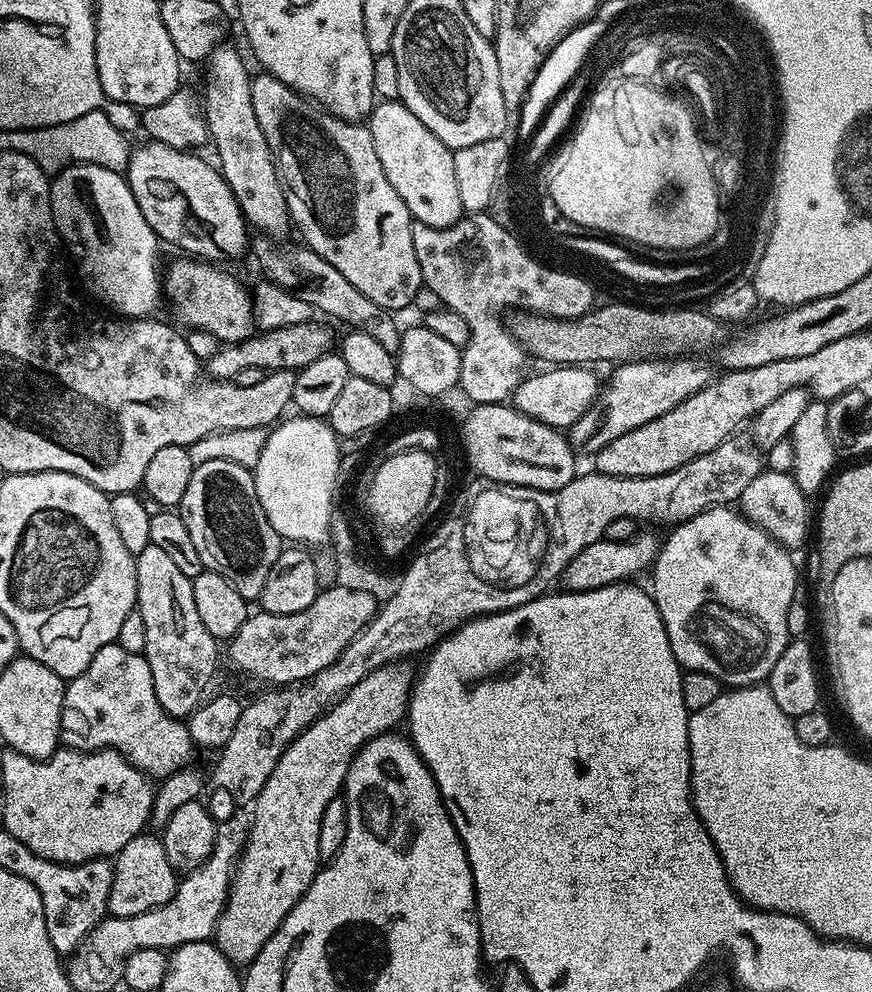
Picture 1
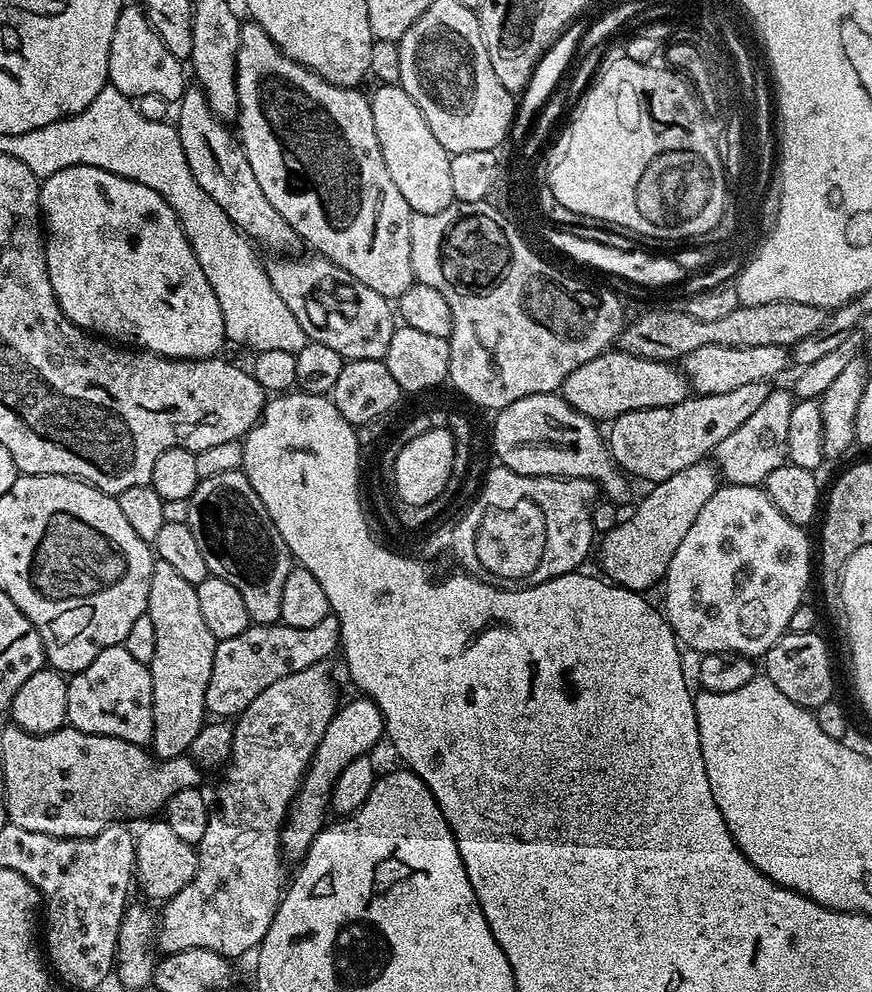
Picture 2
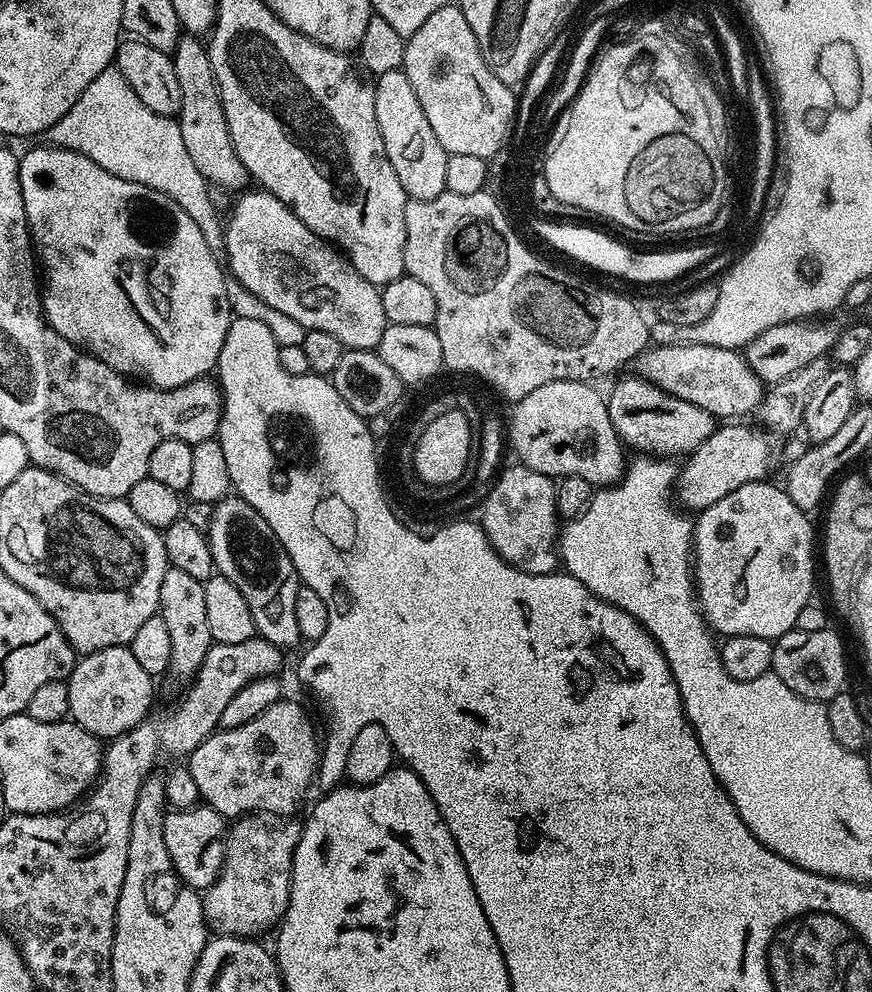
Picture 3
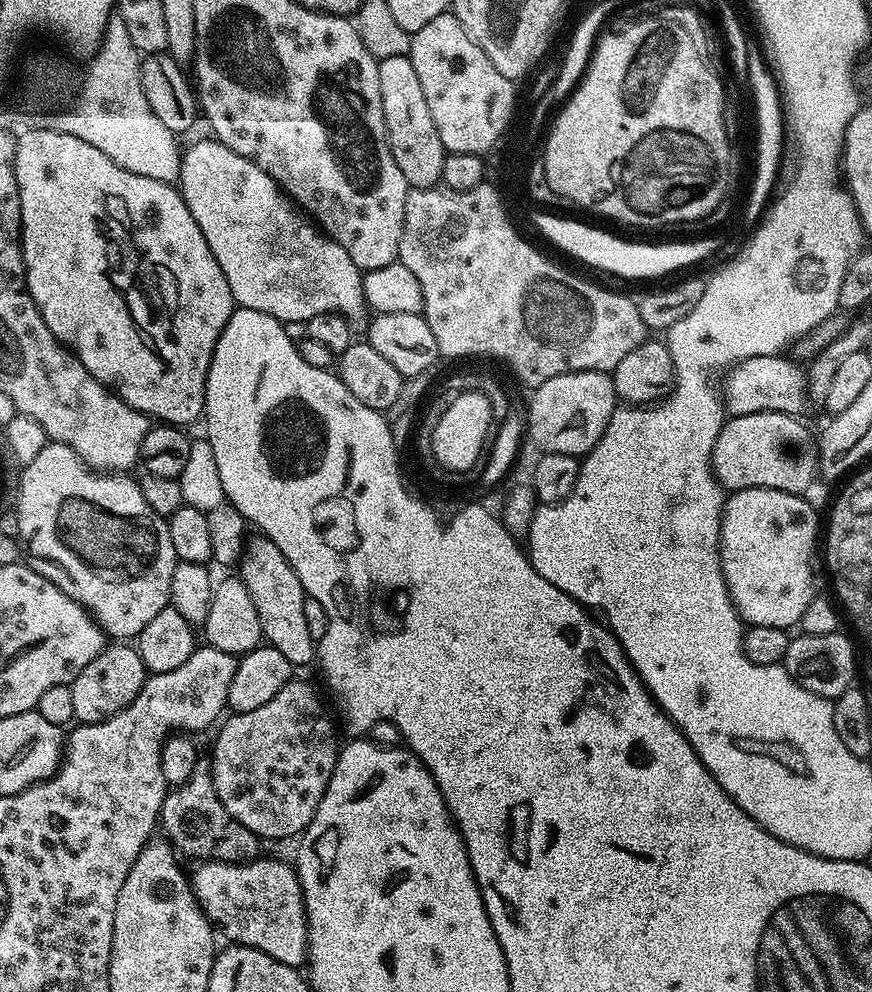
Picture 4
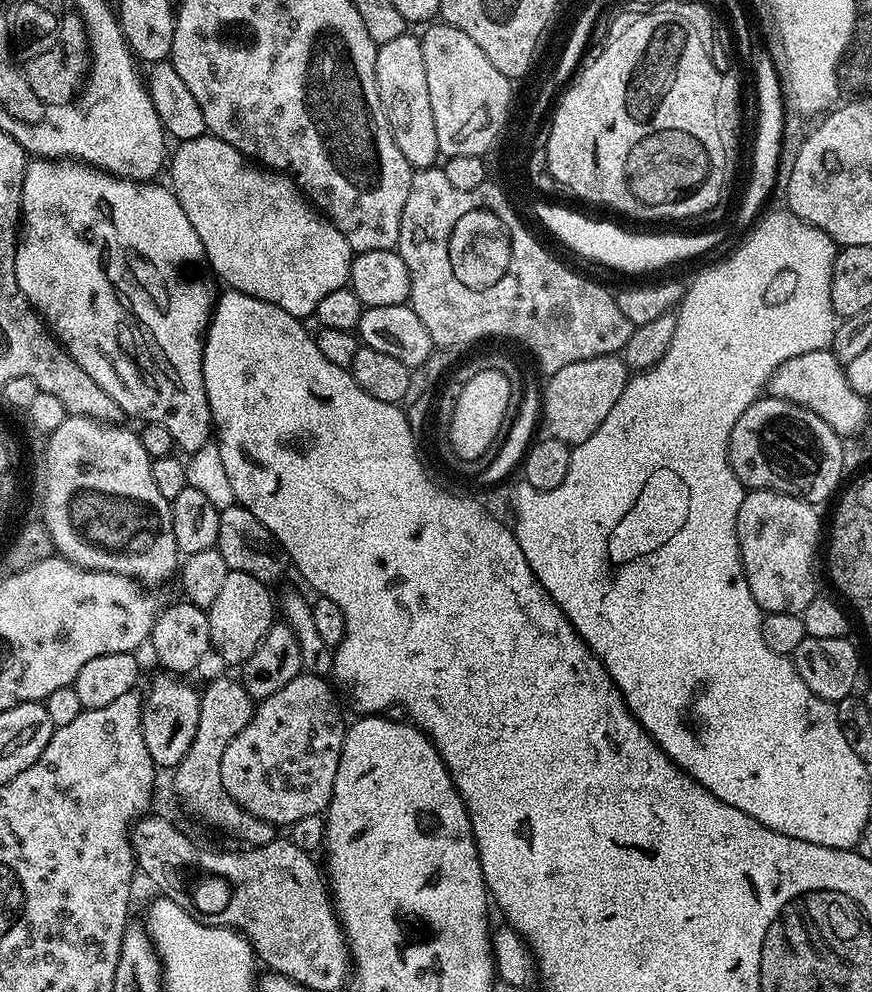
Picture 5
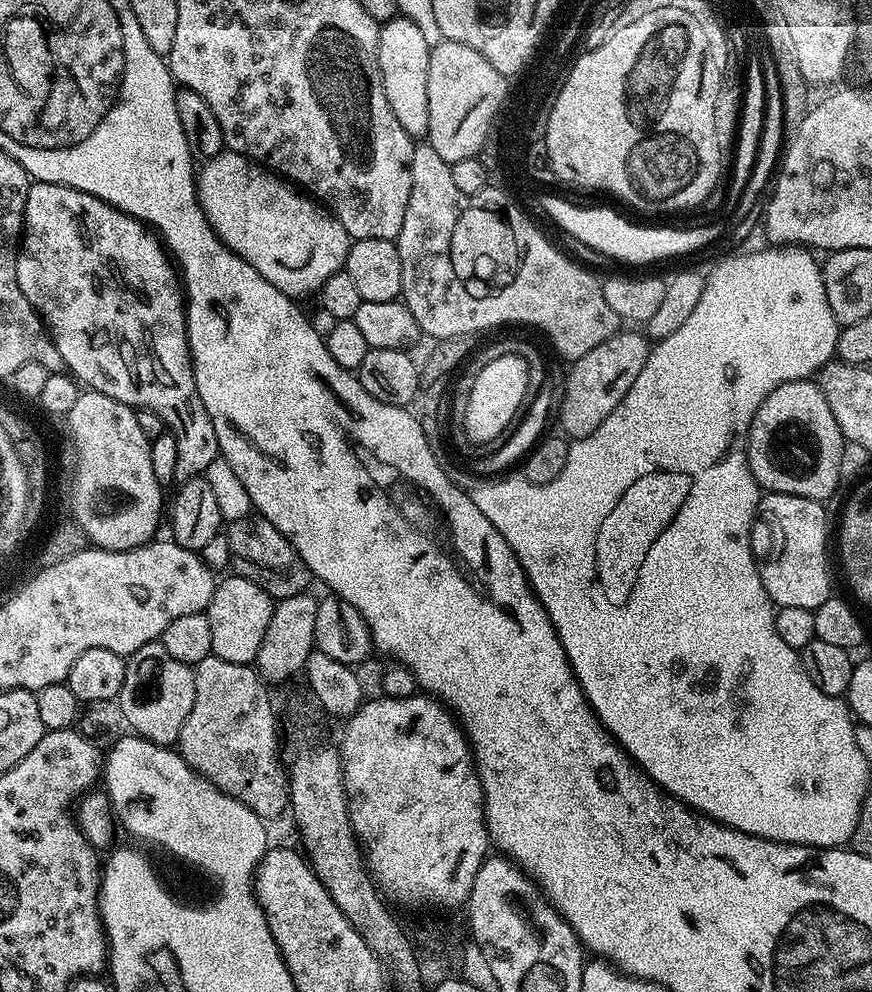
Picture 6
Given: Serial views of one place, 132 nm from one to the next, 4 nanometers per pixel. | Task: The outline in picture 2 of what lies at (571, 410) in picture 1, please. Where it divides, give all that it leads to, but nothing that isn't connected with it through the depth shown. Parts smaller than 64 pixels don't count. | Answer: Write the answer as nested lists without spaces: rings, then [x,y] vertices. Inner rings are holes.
[[[609,350],[598,354],[598,358],[590,358],[590,362],[571,372],[564,380],[562,395],[565,402],[583,416],[597,422],[611,422],[617,416],[634,410],[681,404],[690,395],[690,385],[687,376],[675,363],[647,360],[621,350]]]

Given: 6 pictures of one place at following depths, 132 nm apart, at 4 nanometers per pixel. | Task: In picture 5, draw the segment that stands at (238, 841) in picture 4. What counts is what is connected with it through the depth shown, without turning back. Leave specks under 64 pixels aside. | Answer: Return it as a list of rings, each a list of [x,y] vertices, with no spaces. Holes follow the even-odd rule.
[[[220,676],[209,682],[200,692],[200,713],[198,714],[198,730],[194,730],[194,740],[186,750],[186,758],[171,773],[172,788],[184,799],[184,804],[192,812],[197,812],[208,824],[221,828],[224,832],[236,832],[240,840],[245,840],[249,849],[261,848],[277,839],[277,825],[266,822],[254,814],[250,814],[230,794],[226,794],[226,786],[222,786],[222,754],[226,754],[226,746],[250,722],[254,711],[252,695],[245,690],[239,679]]]

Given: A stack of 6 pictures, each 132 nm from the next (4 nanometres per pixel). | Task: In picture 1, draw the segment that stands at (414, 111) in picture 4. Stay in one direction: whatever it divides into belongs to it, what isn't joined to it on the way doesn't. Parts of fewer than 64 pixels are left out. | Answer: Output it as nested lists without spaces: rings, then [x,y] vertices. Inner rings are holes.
[[[380,100],[367,117],[366,126],[372,131],[378,162],[382,162],[386,178],[390,178],[390,186],[398,190],[398,198],[406,202],[413,221],[435,228],[454,226],[465,210],[458,194],[458,178],[454,175],[453,149],[438,142],[399,100]]]

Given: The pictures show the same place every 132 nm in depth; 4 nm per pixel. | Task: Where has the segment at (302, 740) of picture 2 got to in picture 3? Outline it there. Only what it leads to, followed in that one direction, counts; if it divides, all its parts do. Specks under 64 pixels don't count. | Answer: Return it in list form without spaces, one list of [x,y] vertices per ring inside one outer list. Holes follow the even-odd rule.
[[[253,812],[251,816],[231,821],[224,838],[224,869],[202,896],[205,917],[217,933],[256,938],[261,935],[259,932],[271,933],[283,920],[292,889],[292,859],[300,841],[301,827],[299,819],[275,816],[269,812]]]

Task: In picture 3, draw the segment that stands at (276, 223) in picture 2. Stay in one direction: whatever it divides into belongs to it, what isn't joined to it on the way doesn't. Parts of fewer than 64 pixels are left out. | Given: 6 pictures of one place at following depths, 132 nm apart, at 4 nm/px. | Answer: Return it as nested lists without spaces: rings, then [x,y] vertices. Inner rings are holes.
[[[182,34],[170,55],[174,62],[174,75],[182,89],[182,106],[178,117],[182,142],[194,166],[198,166],[198,174],[202,174],[209,185],[217,189],[247,189],[250,177],[234,150],[234,142],[230,142],[230,130],[226,126],[226,114],[222,110],[222,98],[214,78],[214,66],[210,66],[207,43],[201,37]]]

